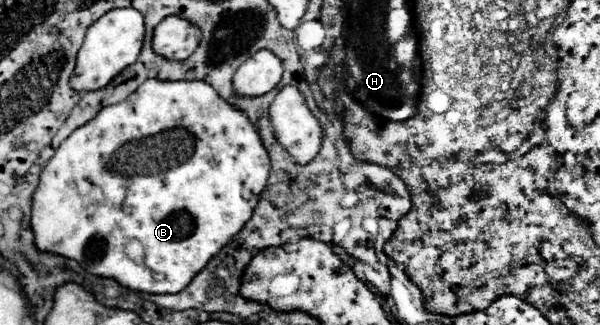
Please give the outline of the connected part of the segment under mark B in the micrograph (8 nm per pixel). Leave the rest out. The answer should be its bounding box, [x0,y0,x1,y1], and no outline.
[32,79,270,293]

